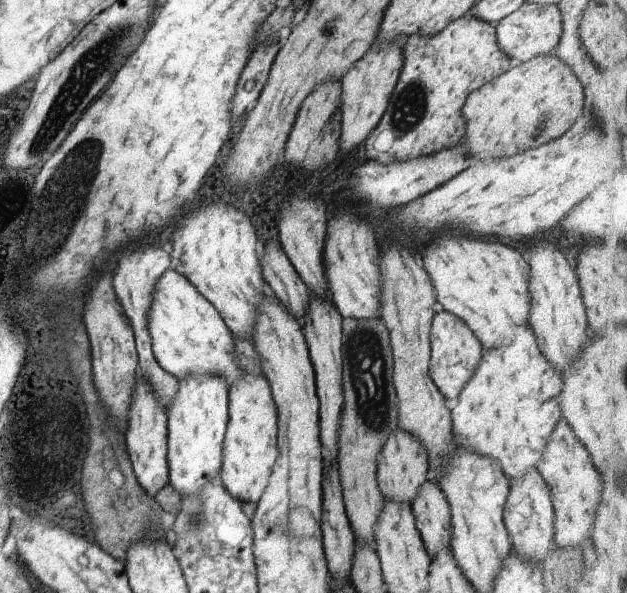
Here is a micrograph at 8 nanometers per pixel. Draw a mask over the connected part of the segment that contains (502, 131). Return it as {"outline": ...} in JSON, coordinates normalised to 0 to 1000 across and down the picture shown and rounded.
{"outline":[[[871,91],[818,108],[810,121],[785,132],[743,165],[737,182],[737,196],[743,202],[743,226],[738,231],[743,256],[761,270],[777,266],[791,270],[823,263],[888,236],[906,223],[906,216],[912,216],[922,196],[930,192],[930,182],[935,179],[933,159],[935,150],[919,132],[917,123],[888,93]]]}

